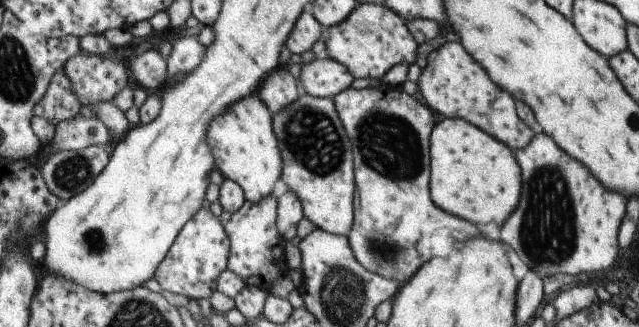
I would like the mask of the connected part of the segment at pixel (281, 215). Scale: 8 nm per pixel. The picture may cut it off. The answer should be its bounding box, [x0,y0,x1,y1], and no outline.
[275,191,303,241]

